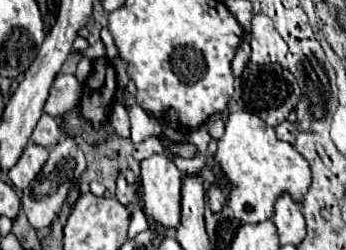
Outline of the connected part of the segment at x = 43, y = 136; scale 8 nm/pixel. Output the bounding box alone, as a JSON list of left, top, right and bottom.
[31,112,61,148]

